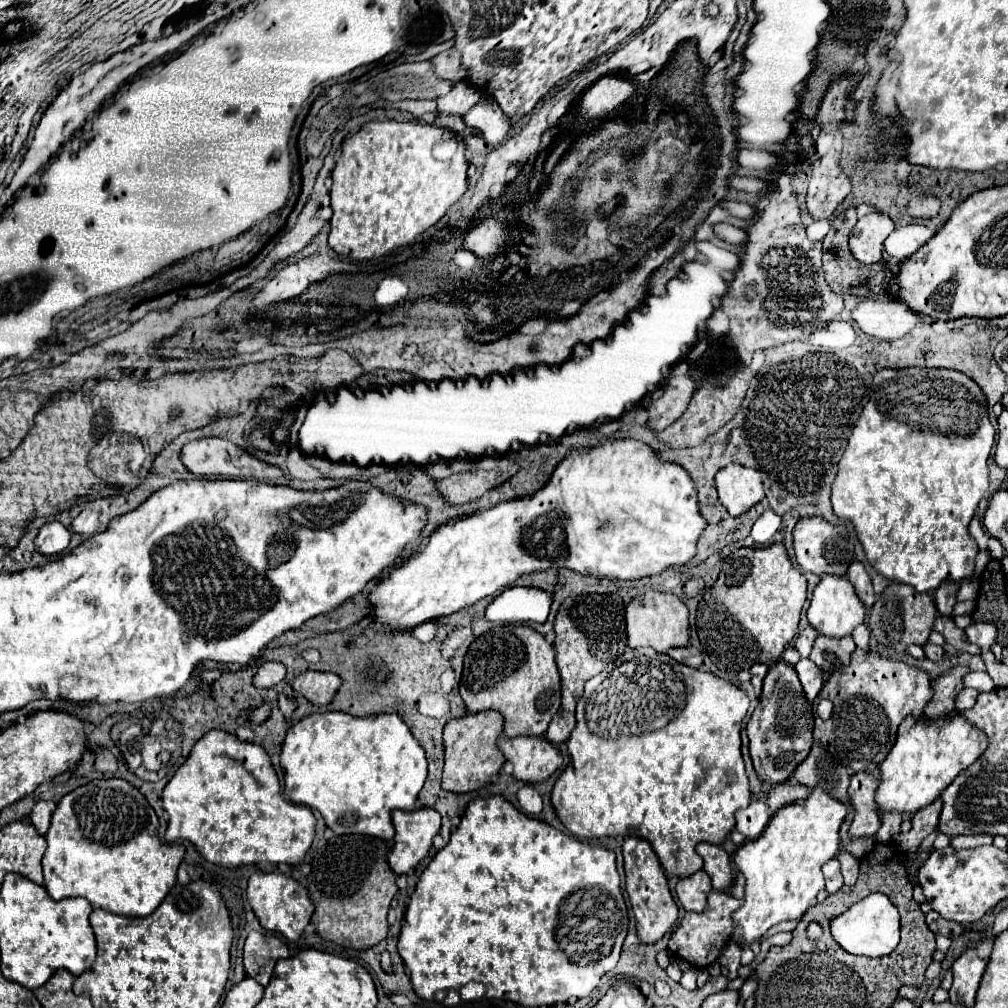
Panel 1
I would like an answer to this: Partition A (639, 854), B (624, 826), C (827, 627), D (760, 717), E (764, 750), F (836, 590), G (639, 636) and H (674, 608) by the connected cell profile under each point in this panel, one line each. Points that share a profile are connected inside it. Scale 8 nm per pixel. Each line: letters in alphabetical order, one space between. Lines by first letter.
A
B
C F
D E
G H

